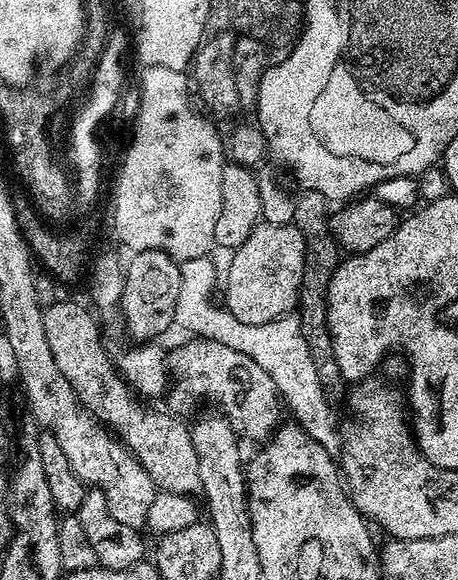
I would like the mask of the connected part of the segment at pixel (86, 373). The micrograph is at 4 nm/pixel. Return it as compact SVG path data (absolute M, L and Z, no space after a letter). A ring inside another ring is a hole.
M52 300L43 310L45 339L49 339L49 351L53 351L57 368L65 379L69 379L79 402L135 456L156 490L198 494L203 484L190 428L186 424L183 426L178 416L170 412L158 413L147 406L150 404L140 400L123 380L113 357L107 354L103 337L99 334L99 325L87 314L86 307L75 301L59 300Z

